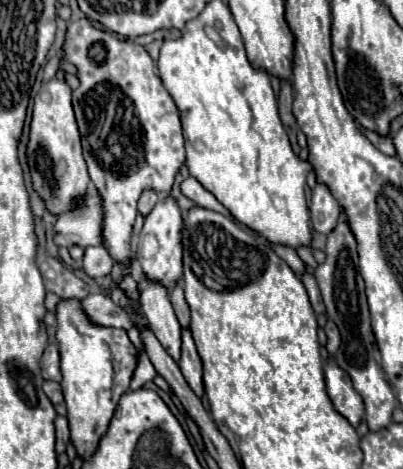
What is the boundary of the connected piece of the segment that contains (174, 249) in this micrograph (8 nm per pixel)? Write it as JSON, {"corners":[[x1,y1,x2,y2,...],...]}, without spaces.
{"corners":[[165,195,157,201,153,211,145,217,135,253,137,261,143,267,143,273,161,285,169,287,181,281,183,277,183,243,181,243,181,231,183,231,183,213,177,207,177,201,171,195]]}

